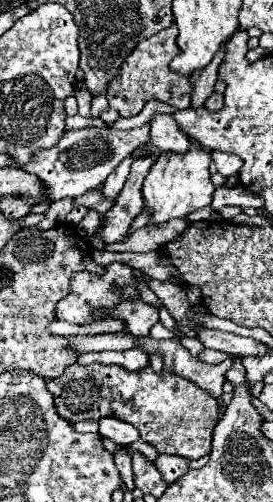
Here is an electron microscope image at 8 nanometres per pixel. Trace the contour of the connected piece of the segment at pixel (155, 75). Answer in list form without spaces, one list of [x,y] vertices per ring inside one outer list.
[[[173,23],[170,28],[160,31],[152,38],[146,38],[142,42],[142,46],[138,44],[136,50],[130,54],[130,58],[126,58],[126,64],[122,66],[120,76],[114,78],[114,82],[110,82],[106,98],[108,98],[110,106],[116,108],[124,118],[136,116],[150,98],[166,102],[174,108],[188,108],[190,106],[190,82],[188,82],[188,78],[178,78],[178,74],[174,74],[168,68],[170,58],[174,58],[174,54],[178,54],[177,35],[178,28]]]

